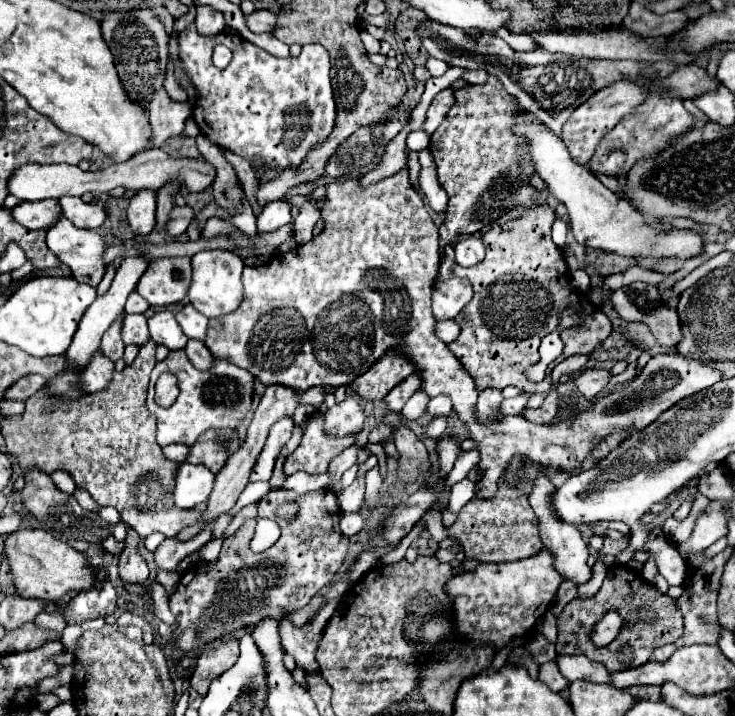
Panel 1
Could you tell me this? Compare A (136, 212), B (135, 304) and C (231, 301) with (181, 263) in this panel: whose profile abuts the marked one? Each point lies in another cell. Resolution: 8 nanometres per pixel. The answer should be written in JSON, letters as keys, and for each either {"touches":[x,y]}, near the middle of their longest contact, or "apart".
{"A":"apart","B":{"touches":[142,297]},"C":{"touches":[191,276]}}

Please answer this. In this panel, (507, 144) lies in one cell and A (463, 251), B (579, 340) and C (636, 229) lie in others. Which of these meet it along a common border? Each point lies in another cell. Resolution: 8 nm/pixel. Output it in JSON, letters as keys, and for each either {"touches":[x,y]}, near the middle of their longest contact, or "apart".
{"A":{"touches":[464,236]},"B":{"touches":[444,249]},"C":{"touches":[524,141]}}

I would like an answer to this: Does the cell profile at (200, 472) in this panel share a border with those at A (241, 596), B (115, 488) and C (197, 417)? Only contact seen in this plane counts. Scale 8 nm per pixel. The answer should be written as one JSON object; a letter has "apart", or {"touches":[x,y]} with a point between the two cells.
{"A":"apart","B":{"touches":[172,492]},"C":"apart"}

